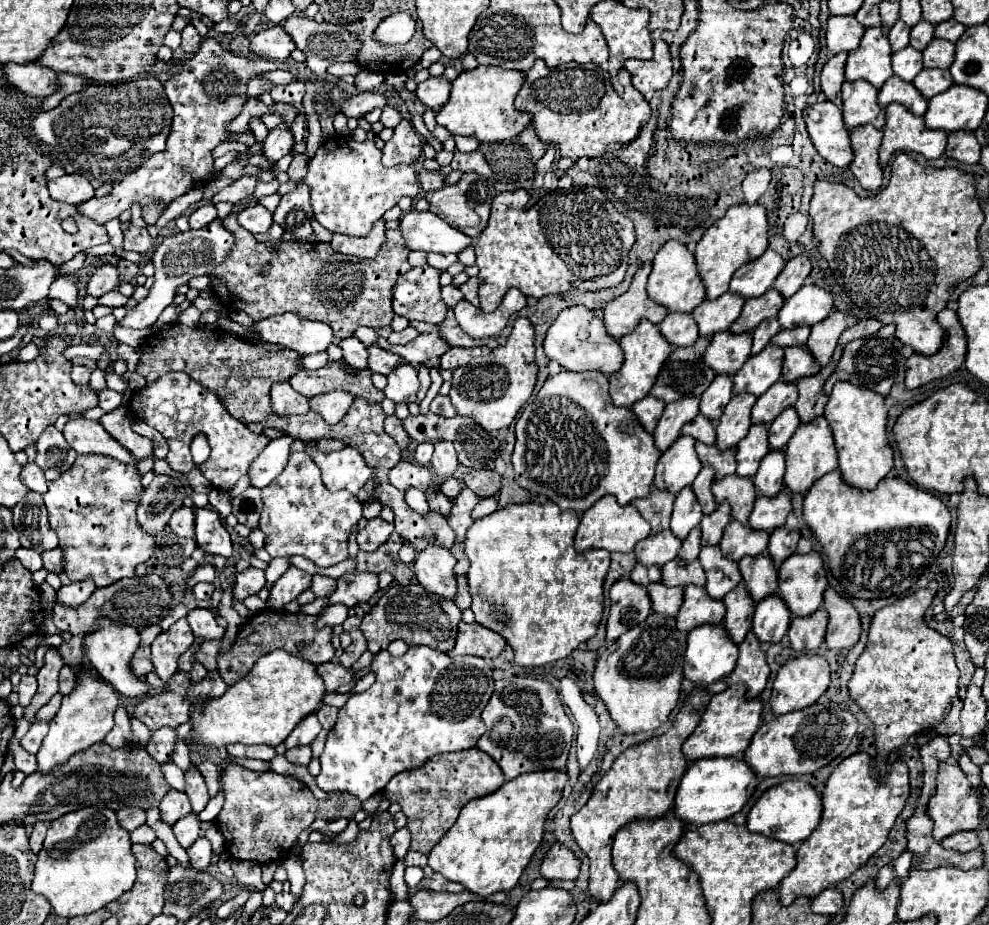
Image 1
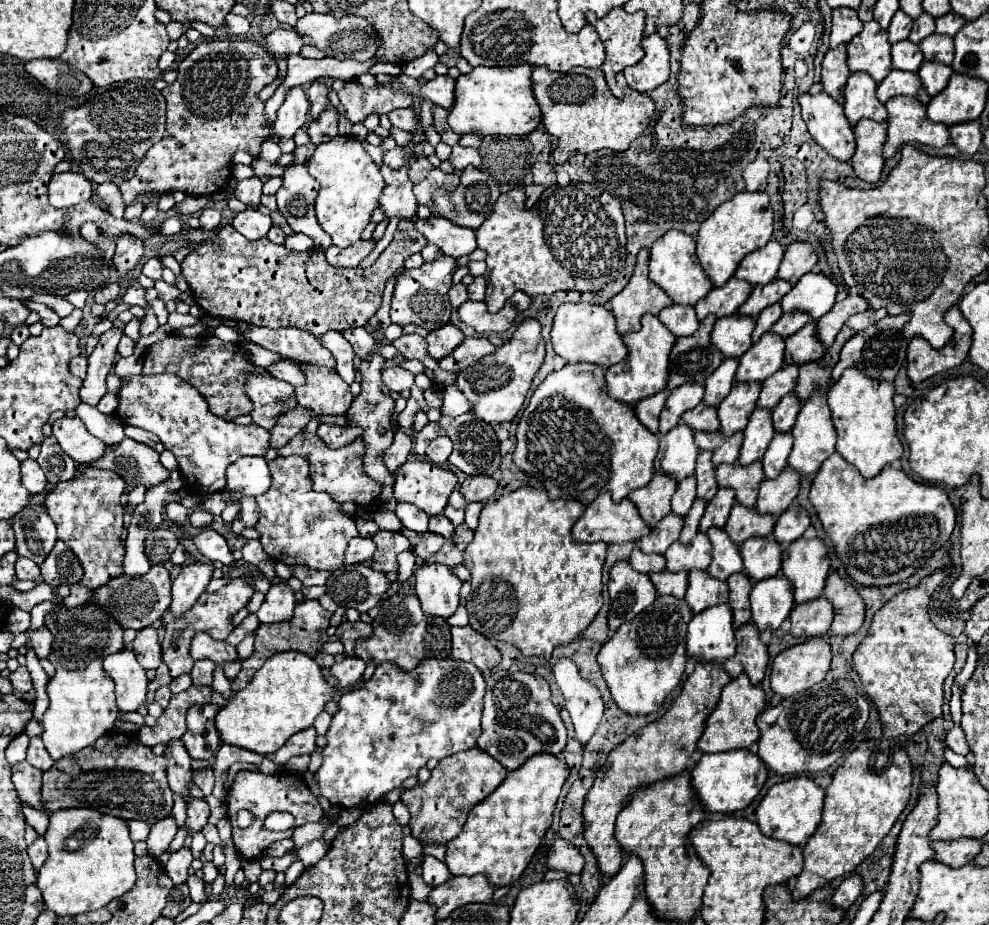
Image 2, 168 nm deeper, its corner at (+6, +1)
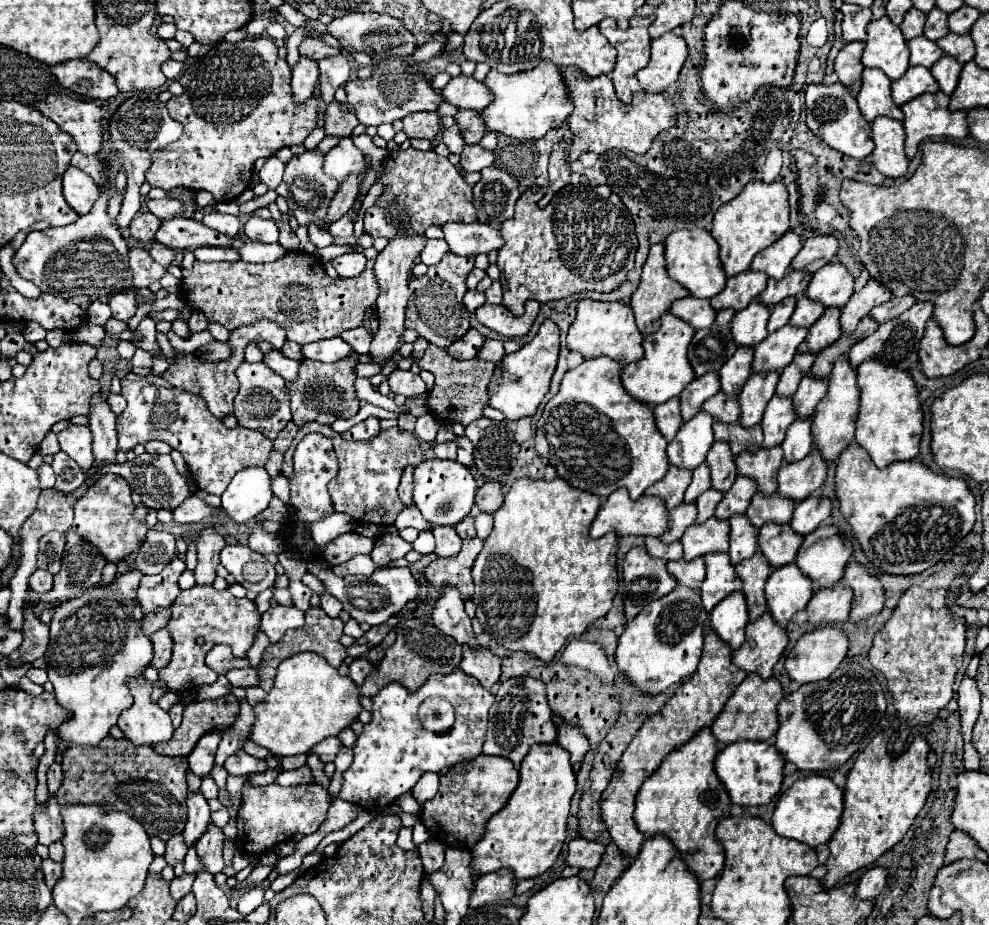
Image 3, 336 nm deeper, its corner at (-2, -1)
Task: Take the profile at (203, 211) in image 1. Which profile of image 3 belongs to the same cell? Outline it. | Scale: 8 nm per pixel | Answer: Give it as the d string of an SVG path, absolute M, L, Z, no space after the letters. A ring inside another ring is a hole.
M209 213L203 217L203 223L227 237L237 237L239 231L241 231L241 221L239 217L233 217L233 215L221 215L221 213Z

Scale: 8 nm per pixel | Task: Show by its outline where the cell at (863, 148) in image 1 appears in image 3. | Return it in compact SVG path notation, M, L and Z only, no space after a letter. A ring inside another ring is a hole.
M877 117L873 121L875 151L871 159L885 177L903 177L909 167L905 157L905 129L901 121L889 117Z

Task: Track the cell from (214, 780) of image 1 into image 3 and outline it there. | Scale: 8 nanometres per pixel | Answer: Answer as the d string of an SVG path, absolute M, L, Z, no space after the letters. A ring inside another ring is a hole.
M207 775L207 777L203 779L203 783L201 783L201 793L203 793L203 797L205 797L205 799L215 799L215 797L217 797L217 791L219 791L217 783L213 781L211 775Z

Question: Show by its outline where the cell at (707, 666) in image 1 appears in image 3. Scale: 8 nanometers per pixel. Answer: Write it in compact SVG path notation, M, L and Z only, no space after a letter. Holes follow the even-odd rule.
M735 591L733 595L729 595L729 599L721 601L711 611L713 631L733 649L739 649L741 643L745 641L747 623L749 623L749 615L747 615L747 603L743 591Z

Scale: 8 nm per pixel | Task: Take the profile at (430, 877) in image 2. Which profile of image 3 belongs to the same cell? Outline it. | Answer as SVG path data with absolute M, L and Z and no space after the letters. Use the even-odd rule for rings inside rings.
M429 837L425 843L421 843L417 847L421 859L423 859L423 867L427 873L439 871L443 867L443 853L445 853L445 845L433 837Z

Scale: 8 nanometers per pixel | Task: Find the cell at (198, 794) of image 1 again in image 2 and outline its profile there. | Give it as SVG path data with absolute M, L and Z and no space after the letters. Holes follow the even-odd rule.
M191 797L187 803L187 829L191 833L201 831L203 825L207 825L207 817L209 817L209 805L205 799L197 799Z

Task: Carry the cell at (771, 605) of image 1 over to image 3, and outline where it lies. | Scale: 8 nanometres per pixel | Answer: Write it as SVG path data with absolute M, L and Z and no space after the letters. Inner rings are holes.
M795 563L777 567L767 579L767 607L777 623L787 623L797 611L805 609L813 595L813 581Z

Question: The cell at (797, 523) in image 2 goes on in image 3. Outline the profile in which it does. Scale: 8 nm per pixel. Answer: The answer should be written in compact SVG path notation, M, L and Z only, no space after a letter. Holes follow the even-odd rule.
M815 493L809 499L803 499L801 503L797 503L791 519L793 531L799 535L807 535L815 531L831 515L831 509L833 509L831 499L823 497L821 493Z

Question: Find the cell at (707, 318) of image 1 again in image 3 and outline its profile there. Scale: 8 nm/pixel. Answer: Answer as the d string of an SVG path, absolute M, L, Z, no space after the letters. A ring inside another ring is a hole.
M745 271L739 275L733 275L727 279L727 287L711 299L711 307L715 311L721 309L745 309L753 299L759 297L759 293L767 287L767 275L763 271Z

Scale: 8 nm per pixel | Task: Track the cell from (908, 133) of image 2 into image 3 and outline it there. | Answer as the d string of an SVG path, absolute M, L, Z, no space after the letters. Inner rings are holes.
M941 91L937 93L923 93L921 97L915 97L913 101L905 103L901 107L901 111L905 113L905 133L907 133L907 139L905 139L905 153L907 157L915 157L919 145L925 141L925 139L963 139L967 133L969 133L969 127L967 127L967 113L965 111L951 111L949 109L949 97L945 97Z

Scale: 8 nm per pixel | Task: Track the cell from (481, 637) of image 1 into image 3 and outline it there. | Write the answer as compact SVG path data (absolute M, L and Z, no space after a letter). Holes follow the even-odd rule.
M465 647L459 667L477 679L487 691L499 681L501 675L501 659L483 647L481 651L469 651L469 647Z

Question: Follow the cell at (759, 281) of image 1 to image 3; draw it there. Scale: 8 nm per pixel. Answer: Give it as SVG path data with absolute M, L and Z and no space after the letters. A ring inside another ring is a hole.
M787 231L779 241L763 249L751 263L753 271L765 271L773 279L781 279L793 261L793 257L801 249L801 239L795 231Z

